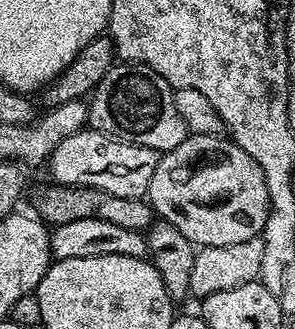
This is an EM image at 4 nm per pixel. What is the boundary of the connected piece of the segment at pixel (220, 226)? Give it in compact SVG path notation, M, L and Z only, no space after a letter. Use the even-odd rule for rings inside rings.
M195 134L185 138L179 148L164 151L157 159L155 176L151 176L147 201L158 219L179 228L179 232L183 232L183 236L187 236L197 248L223 248L227 244L243 244L243 240L258 237L269 211L263 168L259 168L259 164L255 164L255 160L228 137L216 134Z

